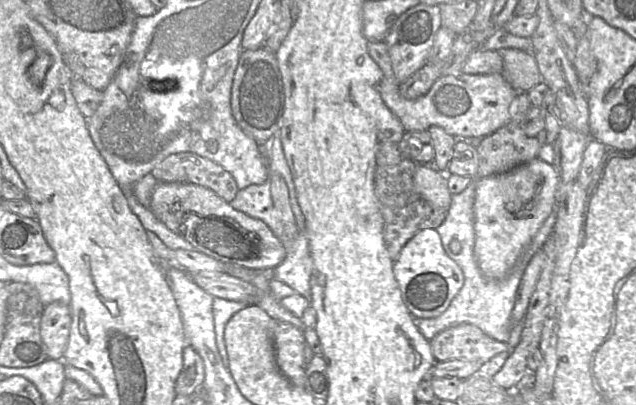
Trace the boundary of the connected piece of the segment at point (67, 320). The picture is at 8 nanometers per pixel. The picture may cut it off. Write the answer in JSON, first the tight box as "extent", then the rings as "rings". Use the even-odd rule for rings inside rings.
{"extent":[40,302,71,359],"rings":[[[60,302],[45,305],[41,317],[40,335],[48,359],[63,359],[69,341],[71,321],[70,306]]]}

